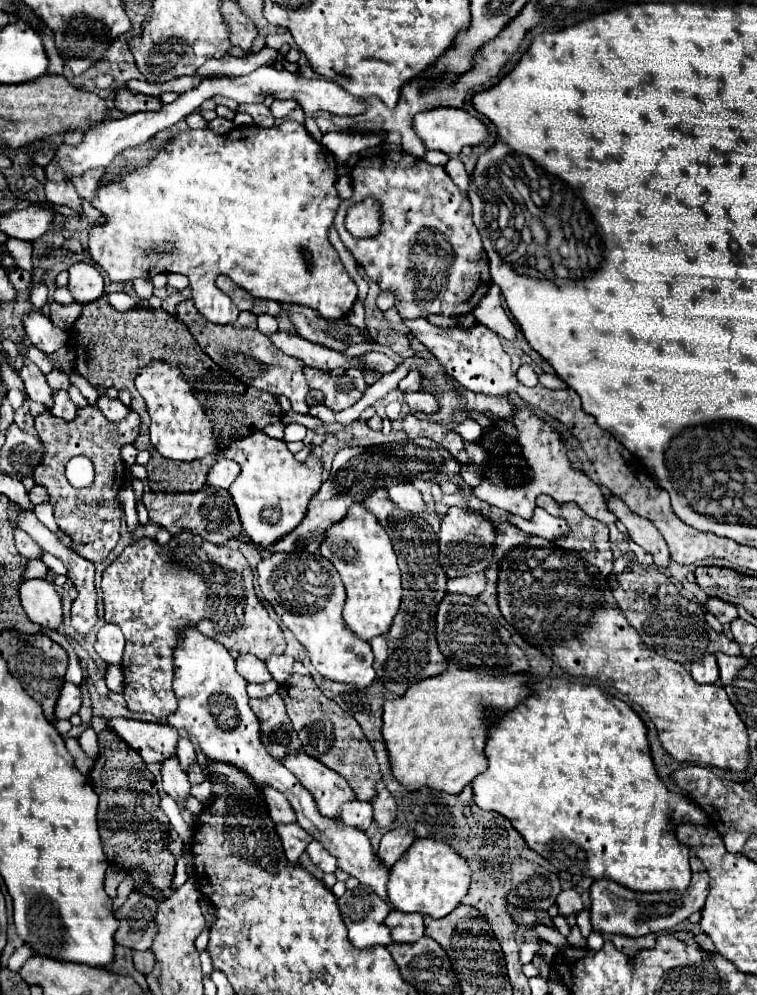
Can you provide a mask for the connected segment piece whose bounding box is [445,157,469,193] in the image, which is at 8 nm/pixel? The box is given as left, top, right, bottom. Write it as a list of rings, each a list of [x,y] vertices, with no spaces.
[[[457,157],[449,159],[449,163],[445,165],[445,171],[447,171],[449,177],[453,179],[453,183],[455,183],[463,193],[467,193],[467,187],[469,187],[469,175],[467,175],[463,163],[461,163]]]

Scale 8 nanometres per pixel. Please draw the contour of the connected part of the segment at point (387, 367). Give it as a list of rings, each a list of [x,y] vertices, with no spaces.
[[[365,353],[365,355],[363,355],[363,361],[365,361],[367,367],[371,367],[371,369],[383,373],[383,375],[397,369],[397,363],[395,363],[391,357],[383,355],[383,353]]]

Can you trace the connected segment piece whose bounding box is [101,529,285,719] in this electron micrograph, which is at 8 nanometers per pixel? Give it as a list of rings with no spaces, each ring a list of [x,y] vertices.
[[[181,531],[171,537],[169,545],[159,545],[157,541],[143,537],[129,547],[105,569],[103,581],[103,603],[105,603],[105,621],[115,623],[125,633],[125,653],[123,653],[123,673],[125,673],[125,701],[133,713],[151,713],[159,719],[167,719],[177,711],[177,697],[171,687],[173,683],[173,653],[179,645],[179,635],[185,627],[197,627],[203,635],[221,643],[231,657],[241,653],[251,653],[259,659],[269,659],[271,655],[281,655],[285,651],[283,631],[273,621],[255,595],[253,571],[241,551],[229,549],[225,545],[213,545],[193,531]]]

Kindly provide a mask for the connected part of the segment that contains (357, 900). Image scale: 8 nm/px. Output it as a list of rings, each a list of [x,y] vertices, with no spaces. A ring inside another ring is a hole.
[[[369,885],[347,889],[343,897],[339,897],[339,909],[349,929],[349,941],[357,949],[391,943],[389,927],[385,925],[391,907]]]

